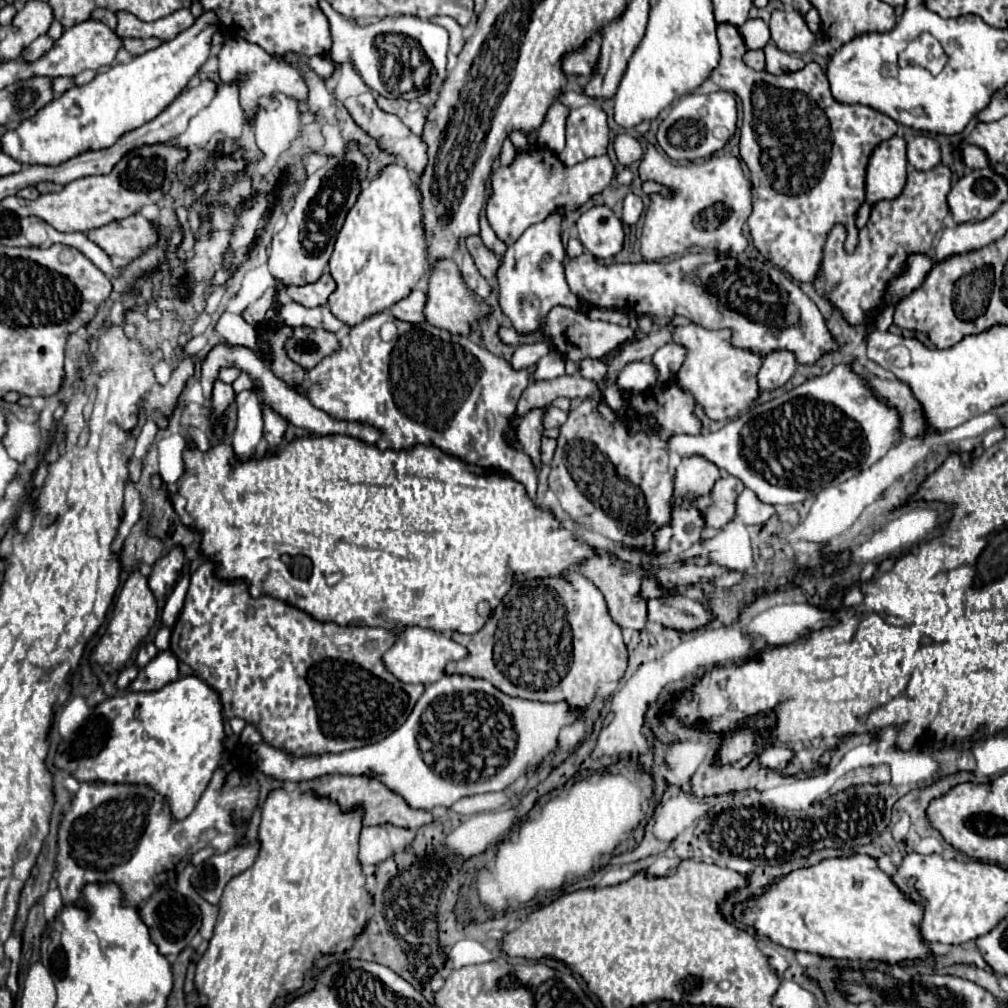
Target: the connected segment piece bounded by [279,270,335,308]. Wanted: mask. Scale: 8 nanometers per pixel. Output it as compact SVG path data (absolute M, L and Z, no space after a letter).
M325 270L317 282L311 282L305 286L281 286L279 284L279 292L285 294L285 298L291 298L291 300L311 308L317 304L327 304L327 298L329 298L331 290L335 288L331 280L333 278L331 278L329 270Z

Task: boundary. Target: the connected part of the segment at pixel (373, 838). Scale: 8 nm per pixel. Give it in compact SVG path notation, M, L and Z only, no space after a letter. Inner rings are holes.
M379 824L379 826L365 826L361 832L361 850L359 860L363 866L379 864L387 858L391 858L397 850L407 848L415 838L415 830L399 828L391 824Z

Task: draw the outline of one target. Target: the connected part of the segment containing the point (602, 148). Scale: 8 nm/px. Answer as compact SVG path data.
M587 104L567 114L567 146L559 154L565 166L575 166L587 158L607 154L609 128L607 114L595 104Z

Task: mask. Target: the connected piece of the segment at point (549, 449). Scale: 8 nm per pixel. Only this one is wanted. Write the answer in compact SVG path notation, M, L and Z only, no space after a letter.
M543 438L541 440L541 464L549 464L555 452L555 440L551 438Z

